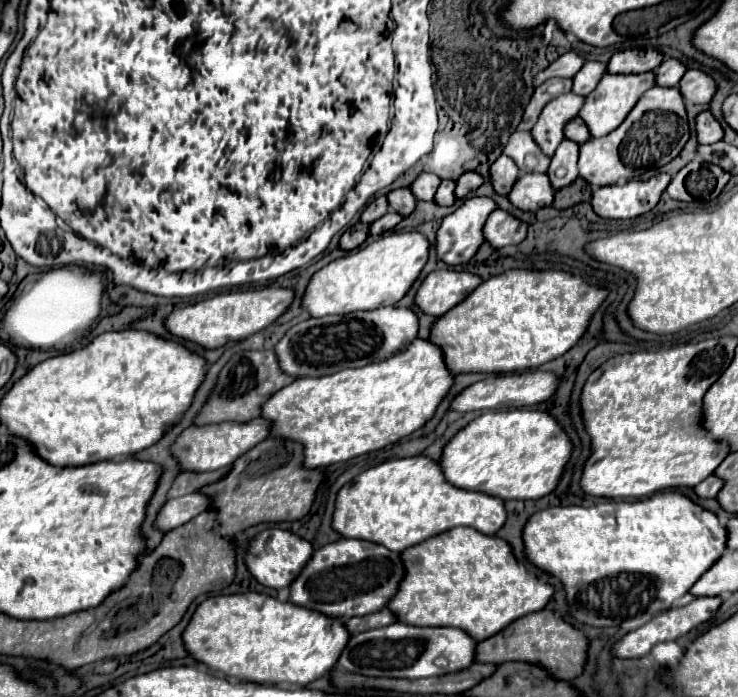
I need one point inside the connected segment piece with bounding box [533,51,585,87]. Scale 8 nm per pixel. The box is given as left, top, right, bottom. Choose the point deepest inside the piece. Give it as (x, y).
(566, 65)

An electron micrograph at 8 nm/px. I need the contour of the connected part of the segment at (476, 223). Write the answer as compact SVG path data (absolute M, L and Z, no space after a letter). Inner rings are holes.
M469 197L451 215L443 217L443 221L435 233L435 243L433 243L437 257L447 265L461 265L461 263L469 261L477 253L479 245L483 243L483 237L481 237L483 221L487 221L487 213L491 213L495 207L497 205L489 197Z

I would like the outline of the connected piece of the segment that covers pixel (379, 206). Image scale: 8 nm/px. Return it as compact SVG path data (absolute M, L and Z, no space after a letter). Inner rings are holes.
M381 195L381 197L375 197L375 199L365 207L365 211L361 213L359 221L361 221L361 223L371 223L371 221L375 221L375 219L383 217L387 211L389 211L387 199L385 199L383 195Z

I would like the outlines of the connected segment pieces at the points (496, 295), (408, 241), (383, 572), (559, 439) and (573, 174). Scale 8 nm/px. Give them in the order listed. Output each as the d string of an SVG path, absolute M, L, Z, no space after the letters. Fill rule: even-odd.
M511 269L483 281L461 303L441 315L429 333L429 341L443 351L445 365L451 373L515 373L537 369L539 365L567 353L585 333L591 315L607 293L587 285L583 279L563 271L531 271Z
M391 233L383 239L361 245L313 273L301 297L301 307L311 317L325 317L395 305L419 277L427 263L429 247L429 241L419 233Z
M339 539L315 549L297 579L289 585L289 603L315 609L331 619L343 621L347 617L385 609L401 579L403 563L399 561L399 553L361 539Z
M515 409L515 411L489 411L459 429L451 441L443 447L439 465L443 467L445 481L459 489L471 489L479 493L489 493L497 499L539 499L551 493L557 479L569 459L571 443L557 421L543 411Z
M563 139L559 143L555 155L551 157L551 165L547 171L547 177L555 191L567 187L571 181L577 179L577 175L579 175L577 173L577 157L579 157L579 145Z

